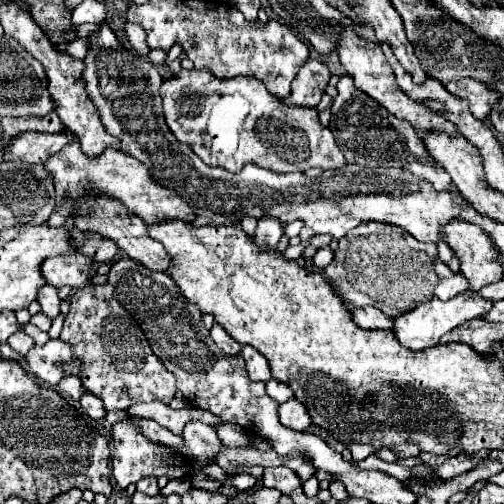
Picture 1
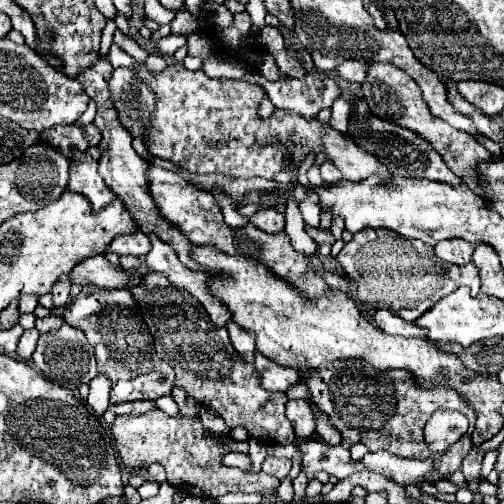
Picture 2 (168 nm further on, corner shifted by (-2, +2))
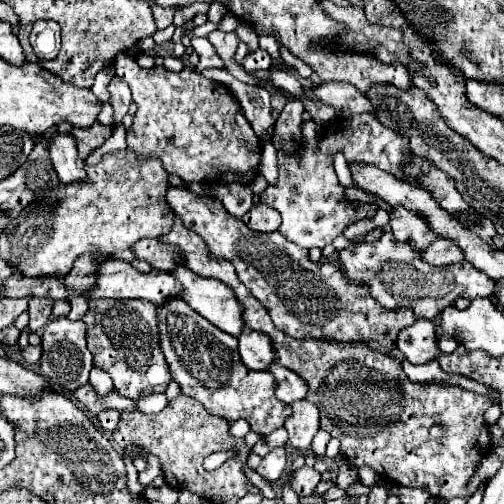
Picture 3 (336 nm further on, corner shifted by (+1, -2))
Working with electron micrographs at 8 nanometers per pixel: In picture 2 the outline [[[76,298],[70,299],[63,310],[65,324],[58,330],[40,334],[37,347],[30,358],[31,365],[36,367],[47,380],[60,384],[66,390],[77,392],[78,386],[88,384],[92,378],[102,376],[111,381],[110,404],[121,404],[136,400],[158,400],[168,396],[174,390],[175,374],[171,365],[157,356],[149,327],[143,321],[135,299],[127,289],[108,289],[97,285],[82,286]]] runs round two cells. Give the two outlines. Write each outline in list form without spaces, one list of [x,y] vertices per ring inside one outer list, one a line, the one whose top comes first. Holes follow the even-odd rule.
[[[97,285],[82,287],[79,295],[65,305],[62,318],[67,325],[82,331],[93,346],[98,376],[111,381],[110,404],[155,401],[161,396],[170,395],[174,390],[174,371],[171,365],[157,356],[149,327],[129,291]]]
[[[67,323],[58,330],[54,329],[39,335],[37,347],[35,347],[30,362],[41,375],[47,377],[47,380],[74,392],[77,392],[79,385],[88,384],[92,378],[98,376],[93,346],[89,344],[82,331],[67,325]]]

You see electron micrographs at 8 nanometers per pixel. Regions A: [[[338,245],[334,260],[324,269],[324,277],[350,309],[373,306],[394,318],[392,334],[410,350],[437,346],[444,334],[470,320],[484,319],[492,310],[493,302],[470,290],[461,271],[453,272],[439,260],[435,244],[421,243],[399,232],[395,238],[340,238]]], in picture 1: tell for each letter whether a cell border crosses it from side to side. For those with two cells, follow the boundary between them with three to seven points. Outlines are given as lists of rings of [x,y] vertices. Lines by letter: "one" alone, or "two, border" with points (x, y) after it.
A: two, border (469, 290), (446, 300), (435, 295), (428, 301), (400, 313), (394, 319)

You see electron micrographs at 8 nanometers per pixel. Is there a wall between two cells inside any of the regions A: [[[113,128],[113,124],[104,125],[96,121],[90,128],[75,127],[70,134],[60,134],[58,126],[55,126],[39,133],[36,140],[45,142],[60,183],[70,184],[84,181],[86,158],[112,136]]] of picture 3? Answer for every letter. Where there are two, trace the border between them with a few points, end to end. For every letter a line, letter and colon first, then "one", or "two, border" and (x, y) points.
A: two, border (71, 132), (76, 140), (78, 155), (81, 159), (85, 160)

